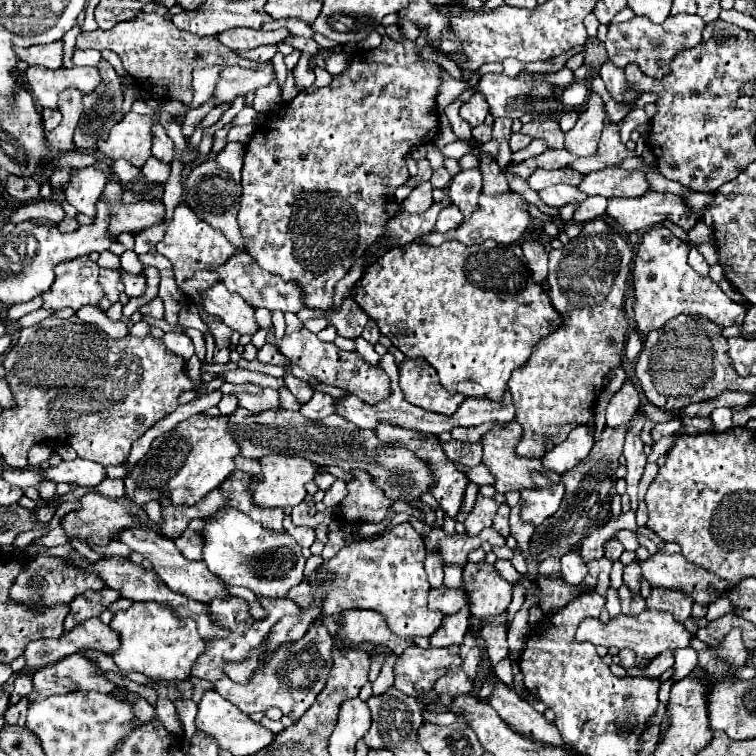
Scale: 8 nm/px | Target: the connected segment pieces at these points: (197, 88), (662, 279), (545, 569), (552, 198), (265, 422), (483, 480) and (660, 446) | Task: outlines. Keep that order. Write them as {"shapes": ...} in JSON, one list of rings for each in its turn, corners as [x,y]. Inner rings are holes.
{"shapes":[[[[198,67],[194,71],[194,99],[190,107],[198,107],[208,101],[216,89],[222,67]]],[[[656,225],[642,235],[642,241],[634,259],[634,281],[636,281],[634,313],[636,313],[638,331],[642,337],[646,337],[654,329],[664,327],[668,319],[680,313],[708,317],[712,323],[720,327],[742,325],[746,309],[728,298],[718,283],[708,277],[700,277],[688,265],[686,259],[688,259],[688,243],[680,241],[668,227]]],[[[548,557],[540,565],[540,575],[554,575],[560,577],[560,557]]],[[[552,185],[552,187],[548,187],[548,189],[544,189],[544,191],[540,191],[538,193],[540,195],[540,199],[546,203],[546,205],[550,205],[550,207],[562,207],[562,205],[566,205],[566,203],[582,203],[586,197],[584,197],[584,193],[580,193],[576,187],[572,187],[572,185]]],[[[238,407],[232,415],[228,415],[228,427],[232,427],[232,435],[236,435],[236,443],[240,443],[240,455],[250,459],[260,459],[264,455],[296,455],[304,457],[320,467],[338,465],[340,469],[364,469],[368,471],[376,485],[384,489],[390,499],[406,499],[414,501],[424,491],[428,491],[432,483],[432,473],[424,461],[420,461],[412,451],[404,447],[384,445],[376,439],[374,431],[358,429],[354,423],[346,421],[340,415],[330,415],[326,419],[306,419],[298,411],[244,411]]],[[[478,465],[474,469],[464,469],[464,467],[458,467],[462,471],[466,471],[466,475],[470,477],[470,481],[478,483],[478,485],[492,485],[494,483],[494,477],[488,475],[488,469],[484,465]]],[[[673,436],[663,437],[656,441],[652,447],[651,453],[647,456],[647,462],[656,462],[661,455],[668,454],[668,451],[674,446],[676,440]]]]}

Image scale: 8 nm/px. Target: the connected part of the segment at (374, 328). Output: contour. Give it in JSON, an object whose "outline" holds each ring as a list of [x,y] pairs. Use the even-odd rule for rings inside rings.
{"outline":[[[368,319],[366,327],[364,327],[364,331],[362,331],[362,337],[364,337],[366,341],[370,341],[372,345],[376,345],[376,343],[378,343],[380,329],[378,329],[378,325],[376,325],[376,321],[374,321],[374,319]]]}

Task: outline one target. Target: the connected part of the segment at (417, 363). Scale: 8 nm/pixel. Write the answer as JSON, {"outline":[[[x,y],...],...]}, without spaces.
{"outline":[[[406,357],[398,365],[398,371],[400,371],[398,385],[404,393],[404,399],[416,407],[450,415],[464,401],[464,395],[456,395],[444,389],[438,381],[434,367],[428,367],[428,363],[424,363],[422,359]]]}

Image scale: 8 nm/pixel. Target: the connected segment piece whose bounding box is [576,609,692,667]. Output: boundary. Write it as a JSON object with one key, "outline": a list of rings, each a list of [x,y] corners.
{"outline":[[[644,609],[640,615],[624,615],[620,613],[618,617],[610,619],[608,623],[602,623],[596,617],[586,617],[582,619],[582,623],[578,625],[578,641],[590,641],[594,645],[604,645],[604,647],[630,647],[636,651],[638,659],[640,659],[640,667],[646,665],[648,659],[660,655],[662,651],[670,649],[678,649],[678,647],[688,647],[692,633],[686,631],[686,627],[682,623],[678,623],[670,613],[660,613],[660,611],[648,611]]]}

